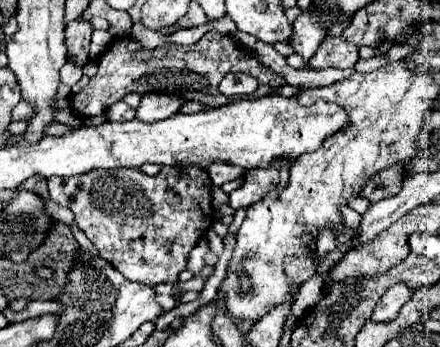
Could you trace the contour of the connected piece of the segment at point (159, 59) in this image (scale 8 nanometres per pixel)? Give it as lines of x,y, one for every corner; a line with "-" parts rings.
217,30
205,32
205,36
191,46
181,44
165,44
159,48
145,48
133,36
125,36
115,40
109,50
99,60
97,74
89,80
89,84
73,94
73,108
87,116
101,116
109,110
111,104
119,102
123,96
137,92
145,94
171,94
183,100
195,100
203,106
221,106
227,104
229,98
219,92
219,82
227,72
247,72
259,80
259,88
255,90
255,98
267,96
287,82
275,70
263,66
255,54
243,46
237,46
231,36
219,34

